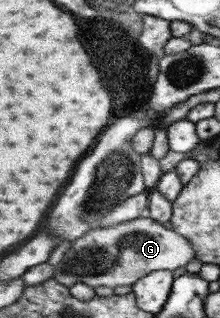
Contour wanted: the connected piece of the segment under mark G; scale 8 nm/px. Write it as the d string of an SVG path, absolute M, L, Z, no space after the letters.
M146 216L113 226L96 227L75 240L60 263L56 264L55 278L68 287L78 282L93 288L100 285L112 288L133 286L150 272L162 269L176 271L197 258L197 249L187 237Z

